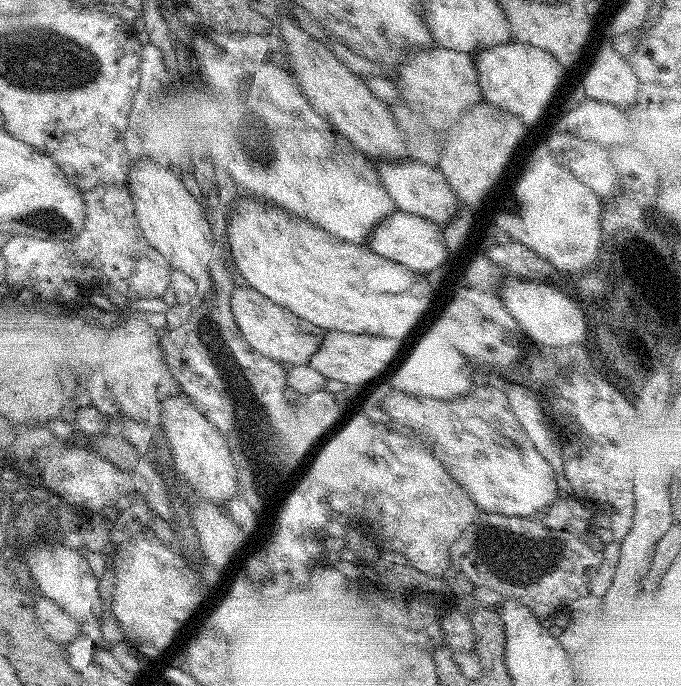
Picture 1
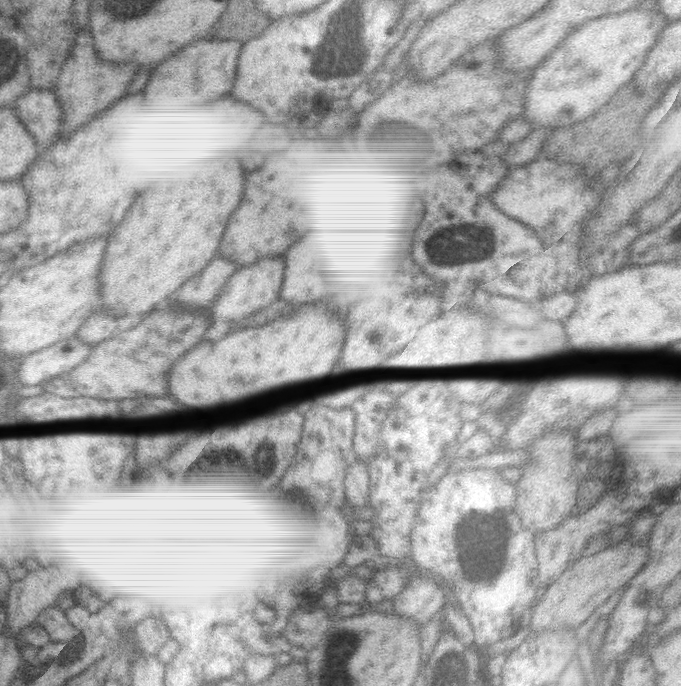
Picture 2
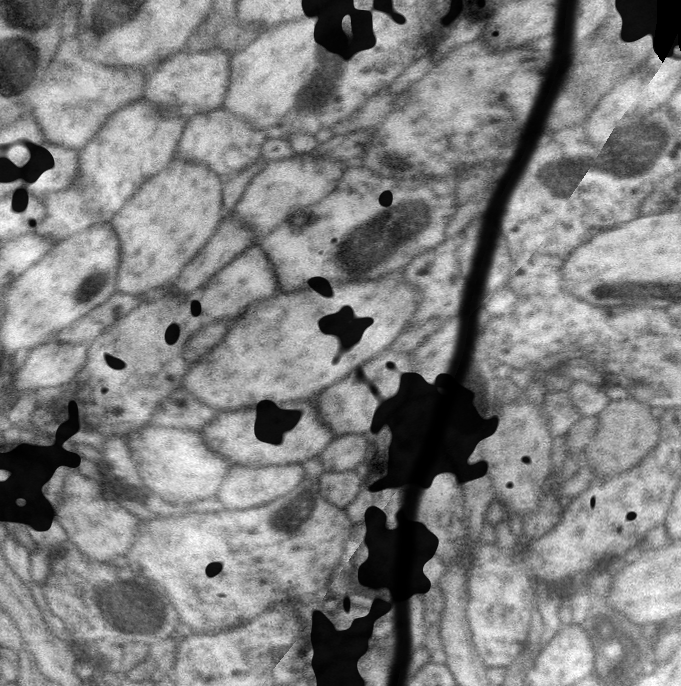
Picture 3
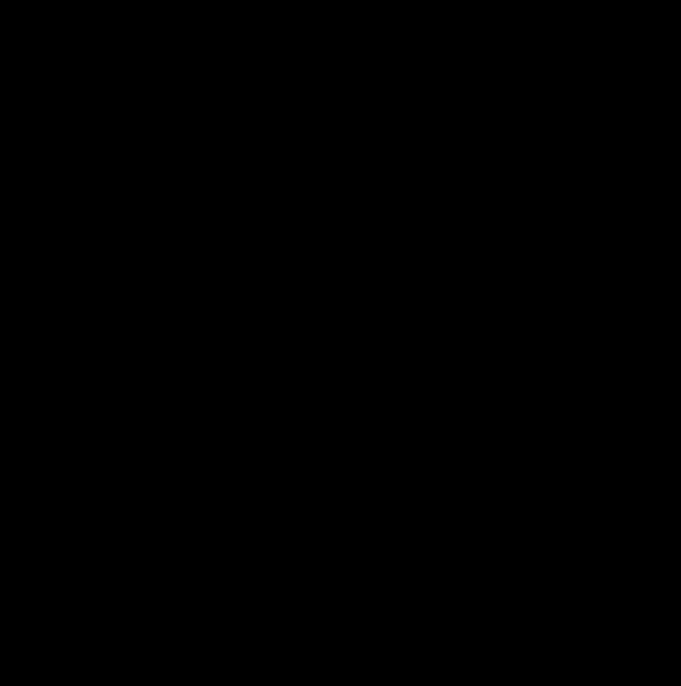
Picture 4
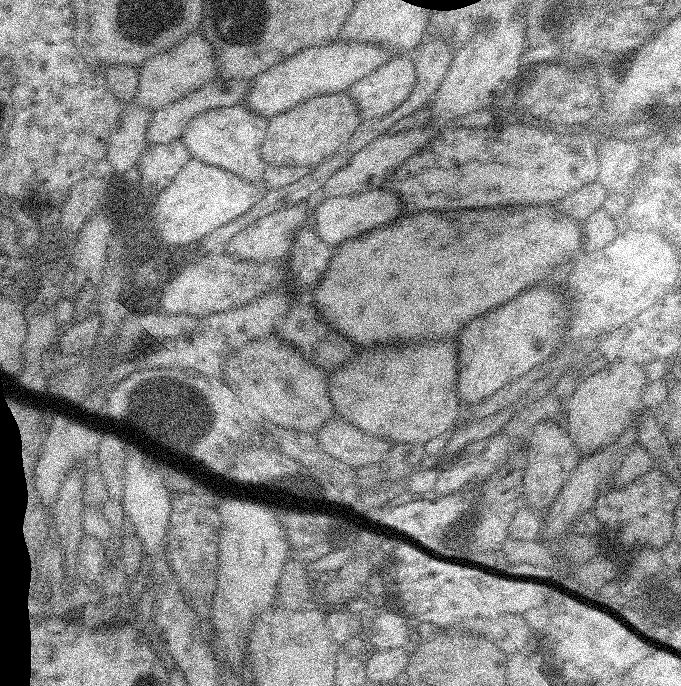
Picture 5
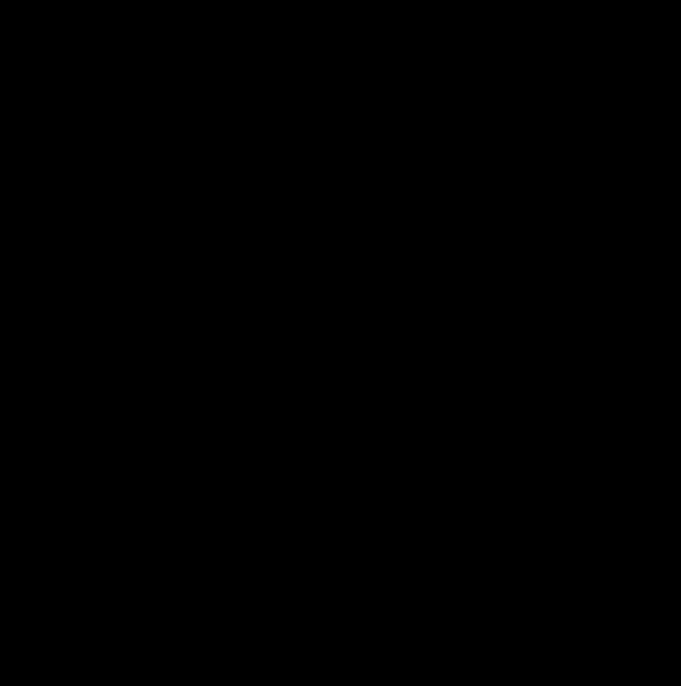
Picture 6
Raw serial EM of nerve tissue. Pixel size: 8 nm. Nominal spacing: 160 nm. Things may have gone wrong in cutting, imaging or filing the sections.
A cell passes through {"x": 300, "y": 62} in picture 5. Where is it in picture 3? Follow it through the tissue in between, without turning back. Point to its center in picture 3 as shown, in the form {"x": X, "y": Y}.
{"x": 141, "y": 140}

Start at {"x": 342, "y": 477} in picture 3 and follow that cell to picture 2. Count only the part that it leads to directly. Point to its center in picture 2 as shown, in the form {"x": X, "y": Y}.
{"x": 211, "y": 612}

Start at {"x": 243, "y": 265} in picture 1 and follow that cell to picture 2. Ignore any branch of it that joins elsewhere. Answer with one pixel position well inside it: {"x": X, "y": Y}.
{"x": 292, "y": 360}

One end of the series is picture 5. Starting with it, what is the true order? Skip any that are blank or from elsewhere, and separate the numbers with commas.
5, 1, 3, 2

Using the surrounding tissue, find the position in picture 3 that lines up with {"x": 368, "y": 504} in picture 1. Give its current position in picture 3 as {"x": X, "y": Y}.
{"x": 266, "y": 587}

